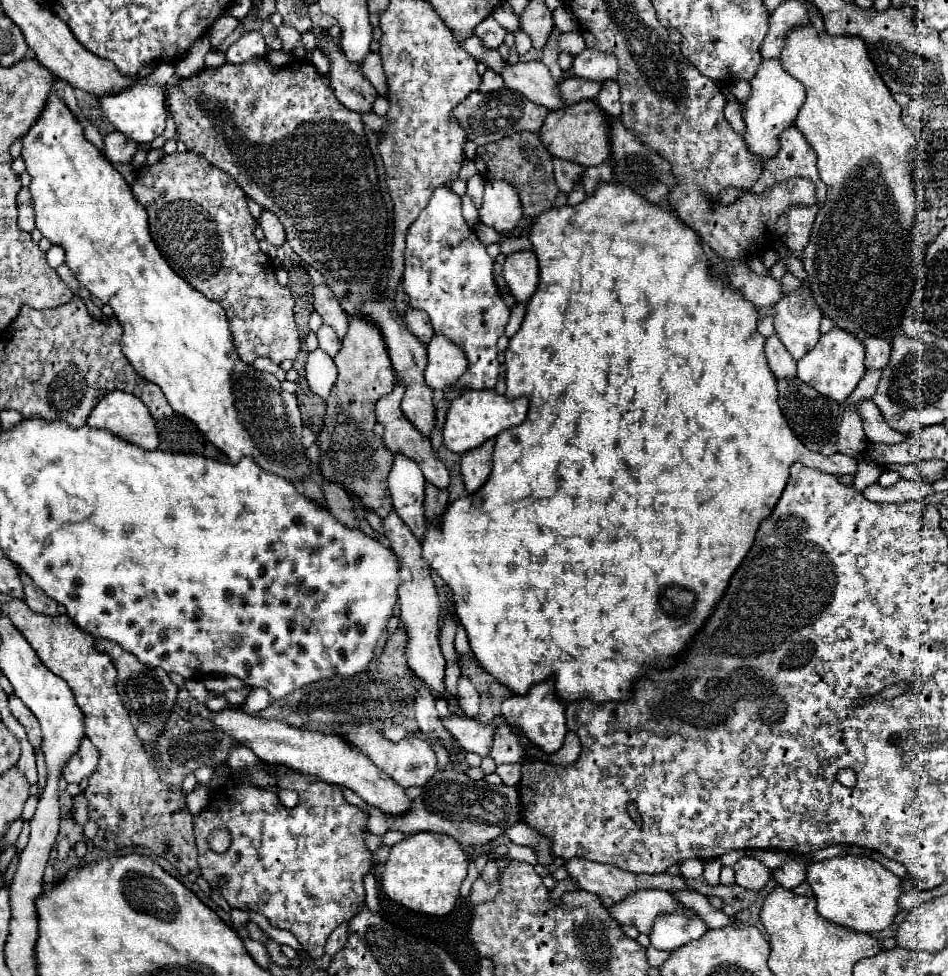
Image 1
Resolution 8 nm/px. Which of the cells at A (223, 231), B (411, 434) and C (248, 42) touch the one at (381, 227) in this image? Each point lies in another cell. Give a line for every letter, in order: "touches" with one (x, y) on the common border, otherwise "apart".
A: touches (221, 170)
B: touches (405, 415)
C: touches (246, 60)

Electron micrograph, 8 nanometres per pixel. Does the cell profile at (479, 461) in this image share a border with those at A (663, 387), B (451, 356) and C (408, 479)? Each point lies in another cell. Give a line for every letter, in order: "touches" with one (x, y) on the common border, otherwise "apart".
A: touches (491, 469)
B: apart
C: apart

